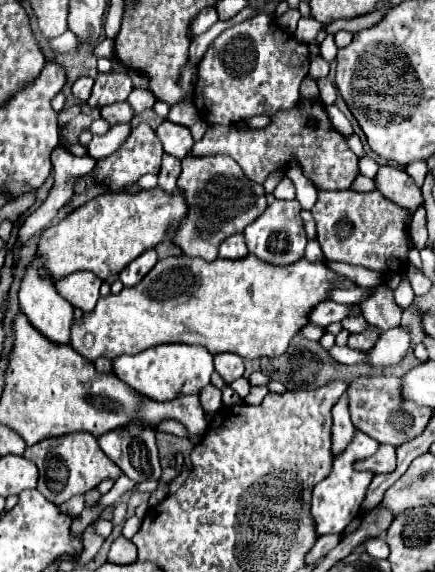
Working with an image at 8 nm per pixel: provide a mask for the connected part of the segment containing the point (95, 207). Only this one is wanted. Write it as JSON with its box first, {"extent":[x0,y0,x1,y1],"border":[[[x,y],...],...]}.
{"extent":[37,186,189,282],"border":[[[155,186],[135,194],[105,192],[73,210],[59,224],[45,228],[39,238],[37,252],[47,258],[45,272],[49,272],[55,282],[79,270],[89,270],[101,280],[107,280],[109,276],[119,274],[145,250],[163,242],[169,228],[181,224],[187,212],[189,206],[185,206],[185,194],[181,190],[169,194]]]}

